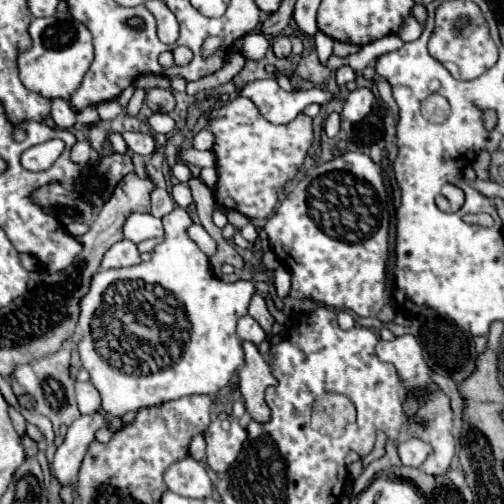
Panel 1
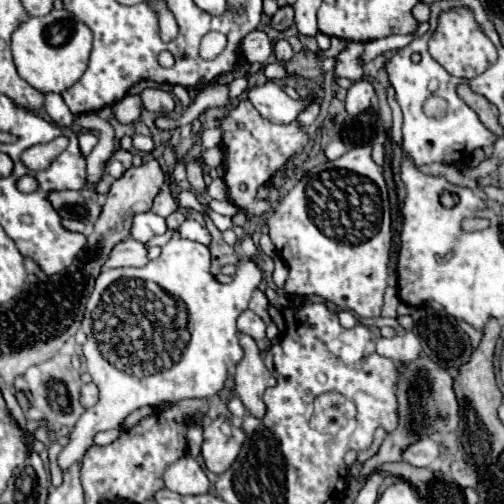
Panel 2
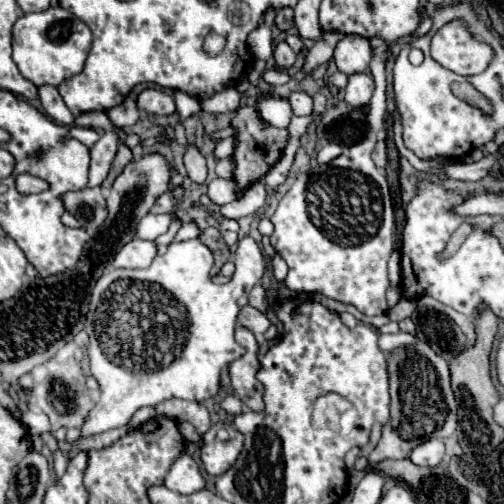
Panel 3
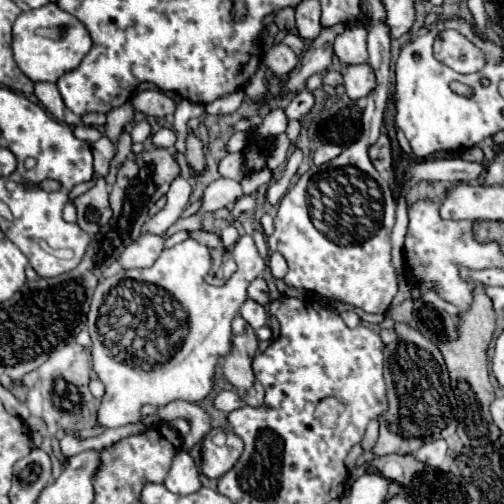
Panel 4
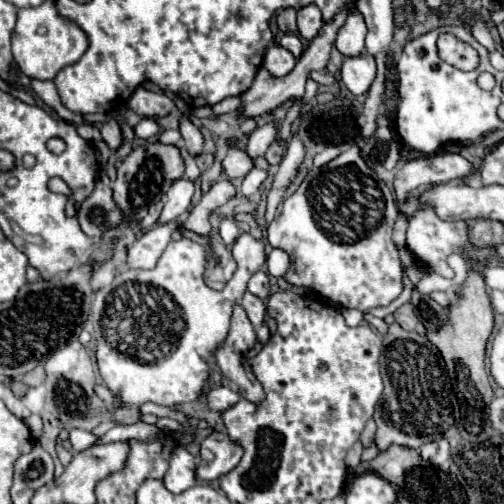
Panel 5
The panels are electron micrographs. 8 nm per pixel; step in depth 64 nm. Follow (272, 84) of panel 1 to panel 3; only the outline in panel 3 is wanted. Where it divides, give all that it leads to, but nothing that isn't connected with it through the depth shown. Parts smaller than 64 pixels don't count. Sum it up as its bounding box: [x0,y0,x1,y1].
[256,94,294,128]

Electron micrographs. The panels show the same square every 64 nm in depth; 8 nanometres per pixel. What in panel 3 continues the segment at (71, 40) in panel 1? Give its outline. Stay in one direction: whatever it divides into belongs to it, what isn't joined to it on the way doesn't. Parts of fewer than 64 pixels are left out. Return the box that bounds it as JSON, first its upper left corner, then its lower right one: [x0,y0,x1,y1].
[12,8,92,86]

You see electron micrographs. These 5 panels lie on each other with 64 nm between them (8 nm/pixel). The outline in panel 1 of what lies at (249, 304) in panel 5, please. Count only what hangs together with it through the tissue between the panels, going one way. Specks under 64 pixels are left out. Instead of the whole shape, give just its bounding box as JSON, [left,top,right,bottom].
[236,316,266,344]

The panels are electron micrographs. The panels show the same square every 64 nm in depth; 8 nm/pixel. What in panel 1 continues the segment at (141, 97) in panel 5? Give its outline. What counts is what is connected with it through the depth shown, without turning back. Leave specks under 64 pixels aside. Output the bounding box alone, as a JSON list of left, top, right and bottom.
[146,88,176,112]

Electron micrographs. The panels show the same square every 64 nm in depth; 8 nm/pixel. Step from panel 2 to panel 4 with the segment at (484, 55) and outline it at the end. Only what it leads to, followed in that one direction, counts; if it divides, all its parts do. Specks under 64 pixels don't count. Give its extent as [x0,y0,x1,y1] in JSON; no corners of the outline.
[434,30,486,74]

